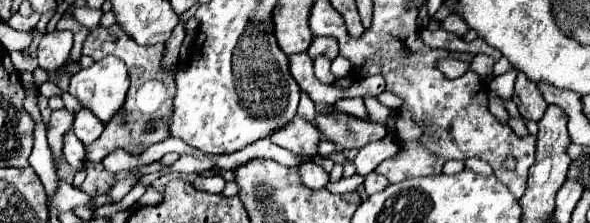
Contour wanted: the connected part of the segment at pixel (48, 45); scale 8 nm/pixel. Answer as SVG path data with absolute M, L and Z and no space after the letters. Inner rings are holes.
M69 30L47 32L37 50L37 66L43 70L57 70L65 66L73 46L73 34Z

